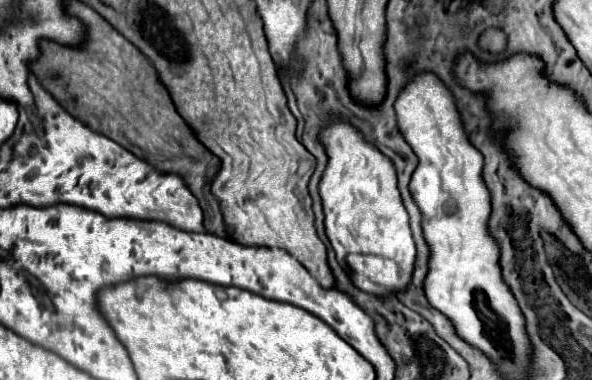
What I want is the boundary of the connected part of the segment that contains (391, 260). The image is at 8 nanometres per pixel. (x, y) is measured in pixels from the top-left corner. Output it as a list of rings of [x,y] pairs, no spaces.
[[[330,116],[326,128],[322,128],[322,146],[328,154],[328,166],[320,178],[318,192],[326,216],[326,236],[338,262],[364,292],[382,296],[390,290],[406,288],[414,270],[416,248],[408,214],[396,188],[394,164],[358,128],[352,128],[346,120],[338,120],[338,116]]]

